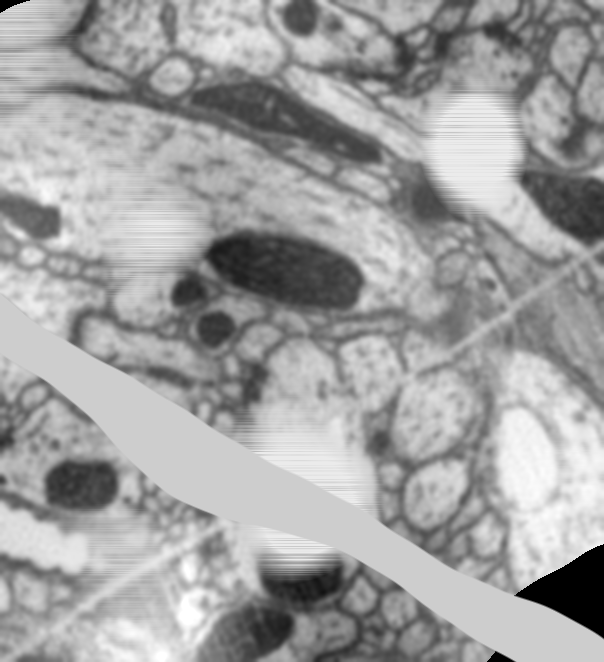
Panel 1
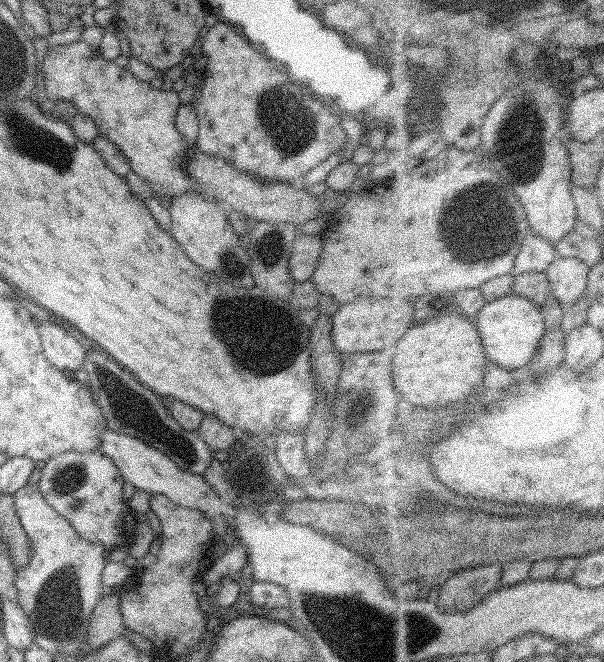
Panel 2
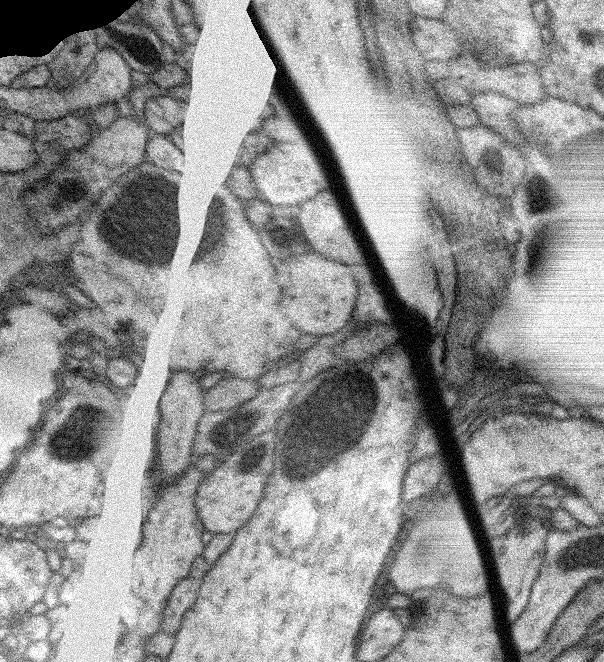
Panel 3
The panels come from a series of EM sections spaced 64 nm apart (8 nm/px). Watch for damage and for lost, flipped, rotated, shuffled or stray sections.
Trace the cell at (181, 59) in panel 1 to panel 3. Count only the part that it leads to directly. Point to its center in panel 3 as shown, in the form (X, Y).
(383, 631)

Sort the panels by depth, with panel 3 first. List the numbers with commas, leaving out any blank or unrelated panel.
3, 2, 1

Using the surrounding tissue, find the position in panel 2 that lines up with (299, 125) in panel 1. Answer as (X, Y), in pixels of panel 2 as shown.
(157, 428)

